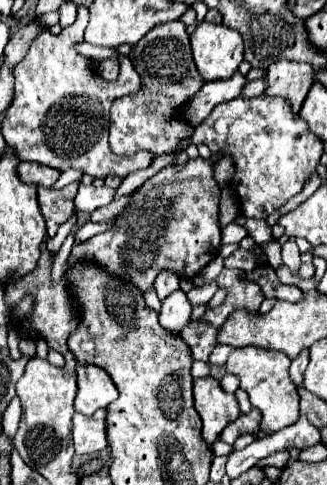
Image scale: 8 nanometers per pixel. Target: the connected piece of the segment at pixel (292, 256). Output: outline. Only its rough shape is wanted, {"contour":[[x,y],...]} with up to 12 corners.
{"contour":[[284,240],[282,262],[298,276],[300,252],[294,240]]}

